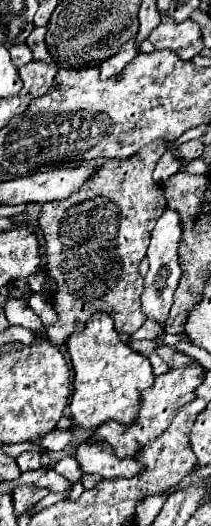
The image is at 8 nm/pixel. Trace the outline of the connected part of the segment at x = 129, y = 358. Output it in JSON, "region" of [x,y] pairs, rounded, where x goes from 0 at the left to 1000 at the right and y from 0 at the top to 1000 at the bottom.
{"region":[[[512,595],[436,599],[379,633],[341,633],[313,660],[351,702],[351,751],[332,762],[341,800],[408,816],[445,816],[502,800],[559,800],[588,808],[626,804],[664,781],[673,743],[730,732],[730,709],[701,679],[569,648]]]}

